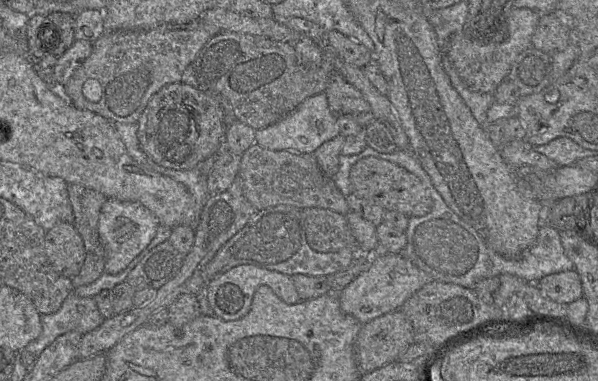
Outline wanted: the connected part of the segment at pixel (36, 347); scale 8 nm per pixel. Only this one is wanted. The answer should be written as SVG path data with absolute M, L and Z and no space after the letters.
M74 291L63 301L60 309L52 314L40 314L42 332L25 350L36 357L56 338L69 332L86 334L101 325L105 319L93 297L80 297Z

